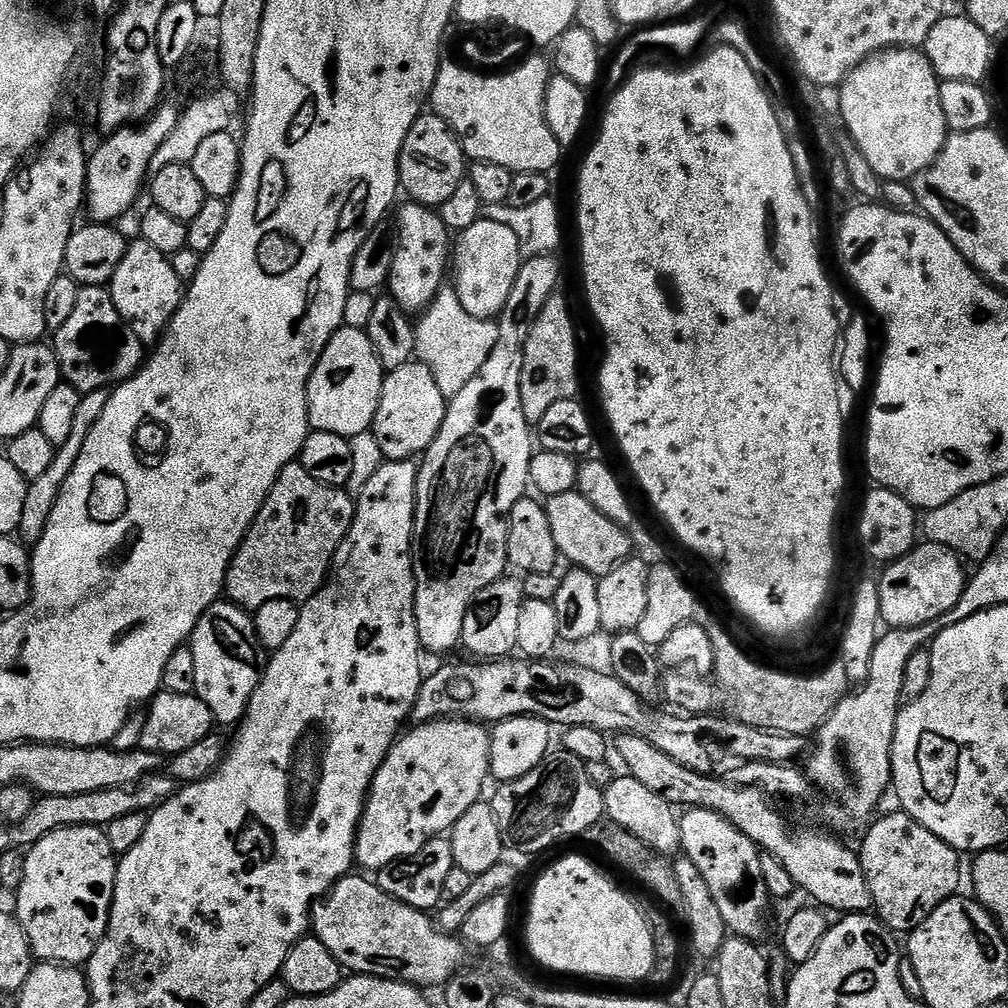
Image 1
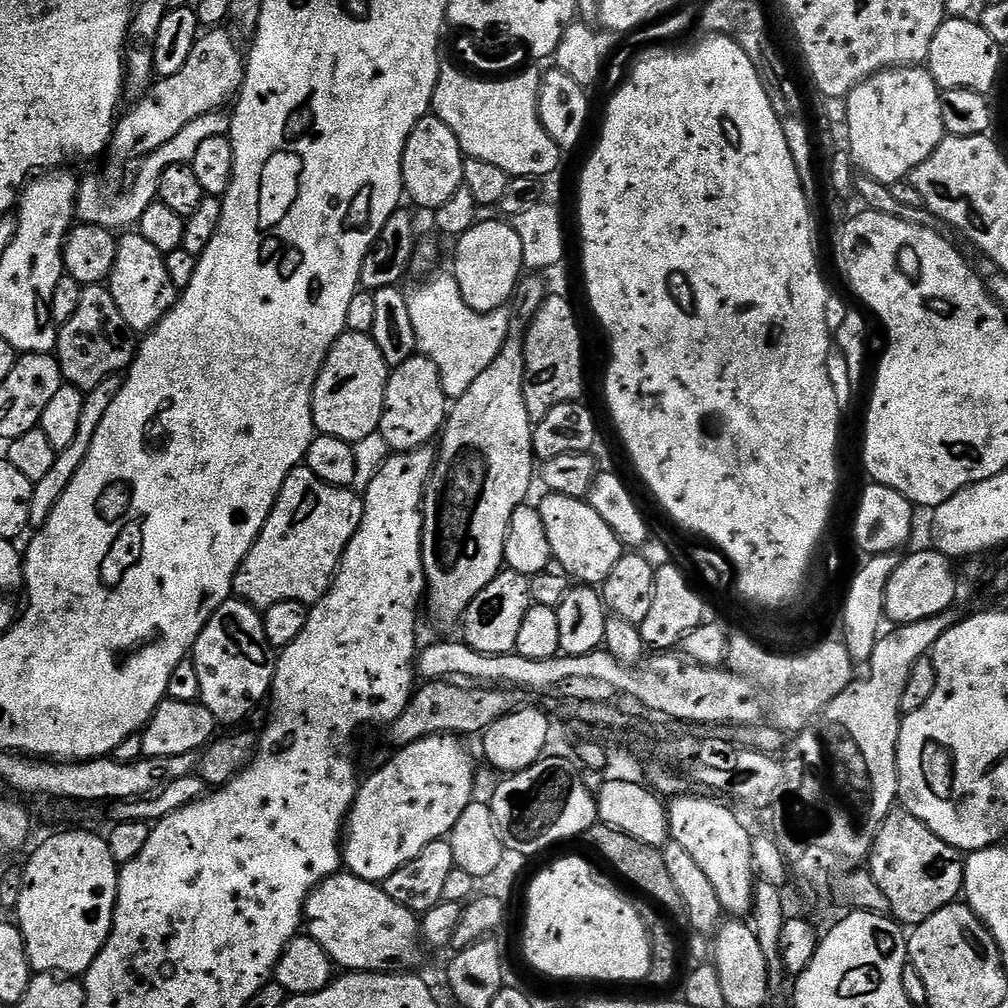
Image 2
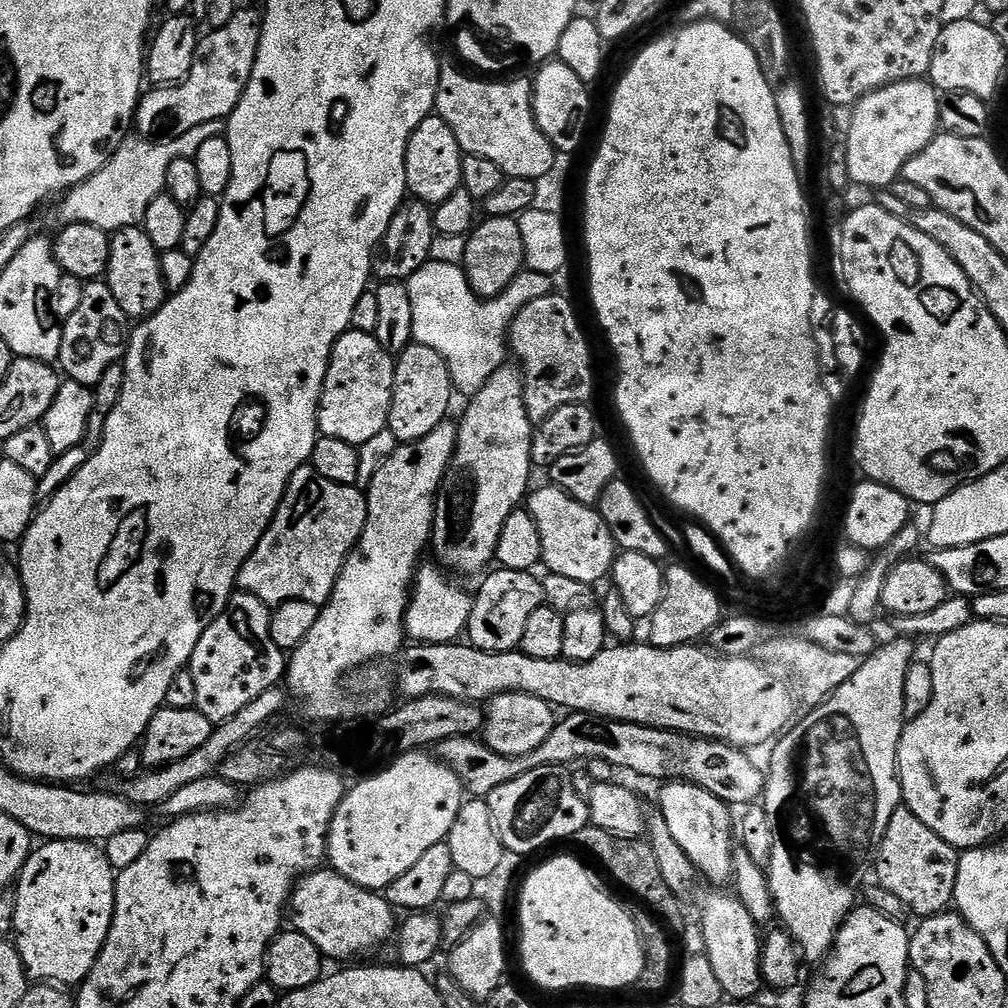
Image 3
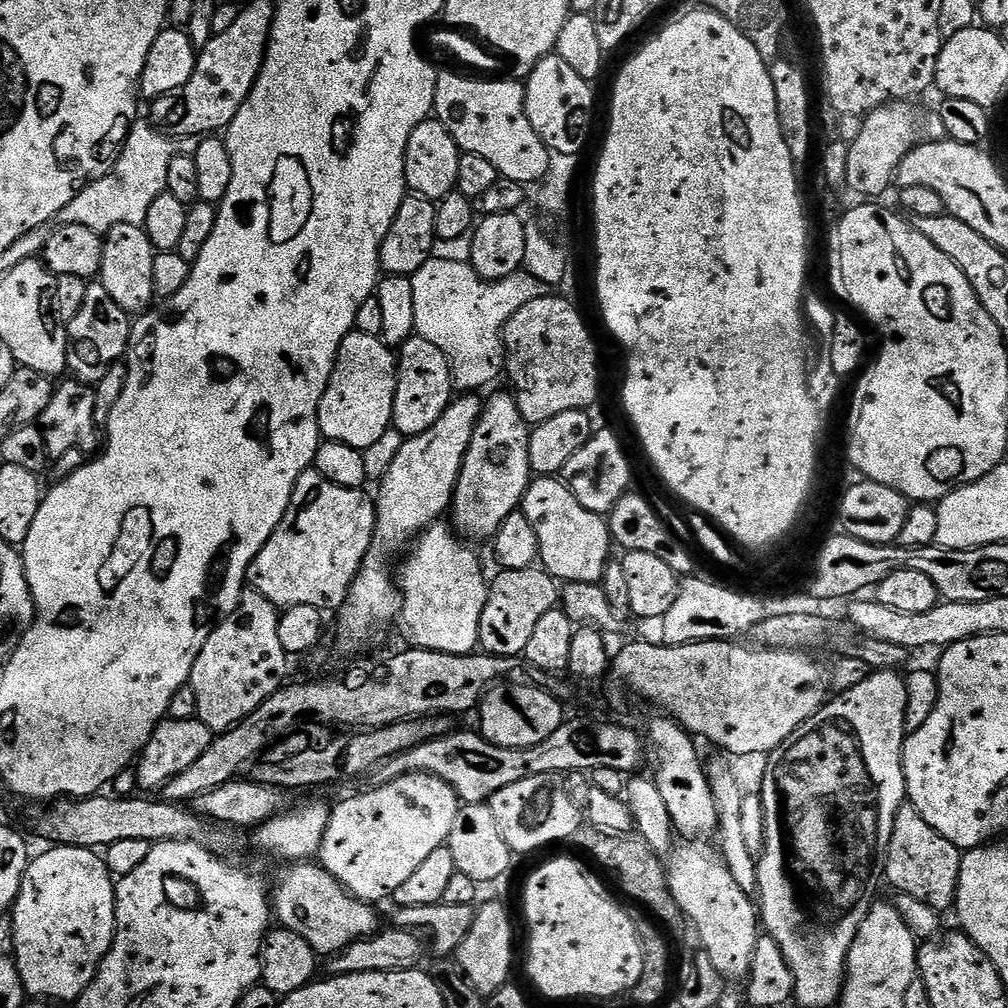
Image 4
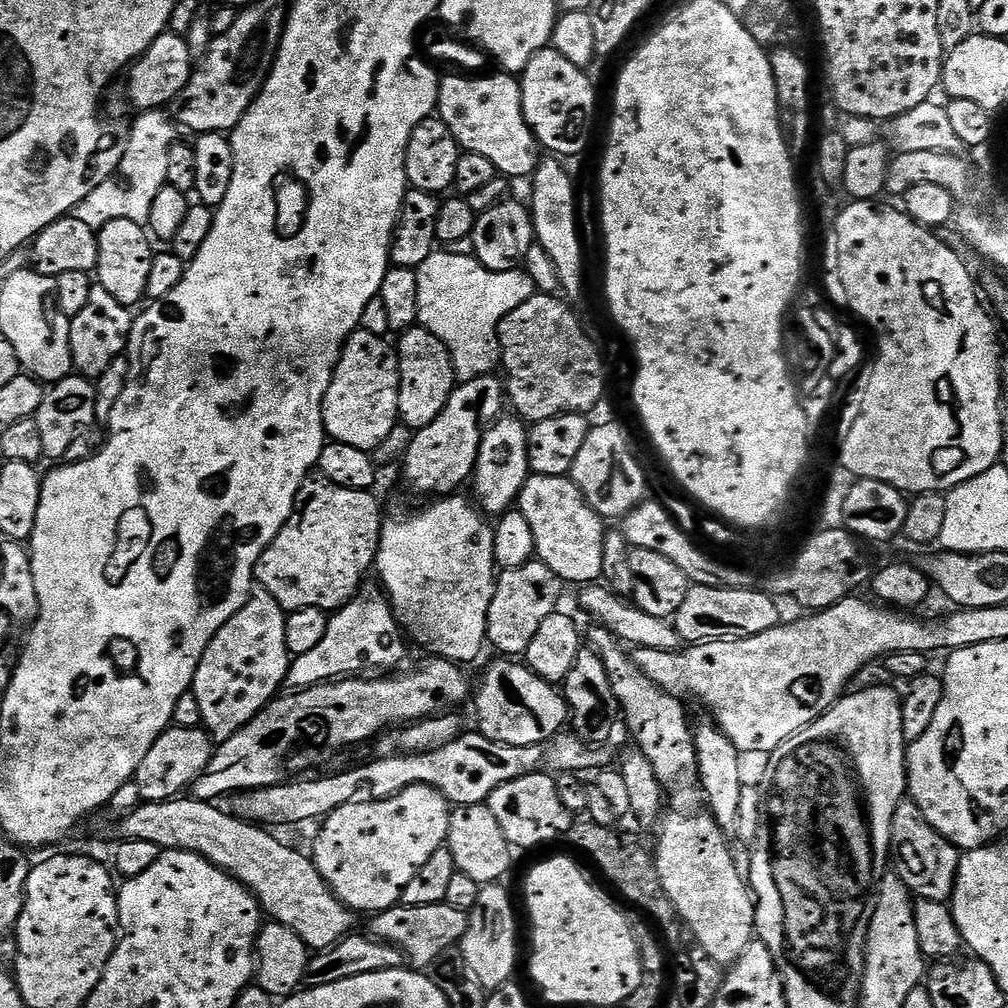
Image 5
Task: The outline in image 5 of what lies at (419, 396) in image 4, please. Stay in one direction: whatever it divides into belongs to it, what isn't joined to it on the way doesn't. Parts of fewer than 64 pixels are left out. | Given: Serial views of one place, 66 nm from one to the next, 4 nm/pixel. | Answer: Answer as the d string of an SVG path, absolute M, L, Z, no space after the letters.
M422 327L399 333L400 344L395 345L396 356L400 359L400 389L398 390L399 423L413 430L430 426L446 406L450 394L456 389L456 371L450 354L430 330Z

